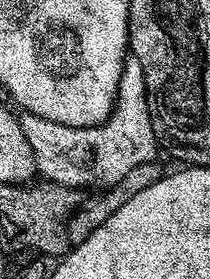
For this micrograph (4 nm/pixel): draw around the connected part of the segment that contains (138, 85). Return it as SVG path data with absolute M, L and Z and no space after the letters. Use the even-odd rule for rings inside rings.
M128 54L123 60L121 81L115 94L115 108L111 110L111 116L104 123L98 123L96 127L66 127L60 123L45 121L45 117L23 113L19 115L19 124L25 133L25 141L29 141L29 149L33 149L35 168L48 183L60 183L76 189L111 189L126 175L133 173L133 169L156 158L157 136L149 113L145 69L141 69L141 61L137 61L137 57L132 54Z

